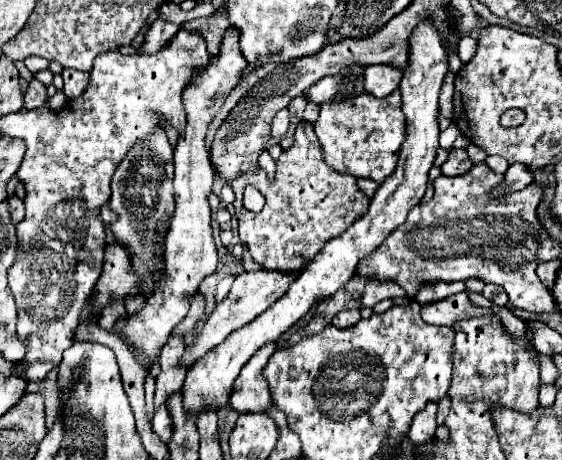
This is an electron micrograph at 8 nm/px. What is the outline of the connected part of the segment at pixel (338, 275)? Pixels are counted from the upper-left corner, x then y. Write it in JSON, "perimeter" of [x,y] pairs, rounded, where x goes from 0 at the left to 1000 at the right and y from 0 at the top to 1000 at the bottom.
{"perimeter":[[[765,48],[744,52],[744,61],[733,70],[730,83],[730,143],[719,148],[719,170],[712,178],[712,200],[715,200],[715,239],[722,248],[722,304],[712,326],[708,361],[698,383],[690,383],[676,409],[669,413],[655,461],[630,483],[612,509],[591,517],[580,526],[580,535],[559,557],[559,565],[534,591],[527,613],[512,626],[512,635],[495,648],[473,678],[466,678],[452,700],[441,700],[427,717],[406,730],[391,752],[384,752],[377,765],[370,765],[363,778],[356,778],[335,809],[331,826],[324,839],[324,874],[327,891],[338,909],[352,913],[352,904],[367,891],[391,891],[413,852],[413,835],[423,822],[431,796],[445,783],[445,774],[470,752],[473,743],[495,739],[527,696],[534,696],[566,648],[591,643],[598,630],[619,617],[619,609],[630,600],[637,570],[662,552],[669,535],[676,535],[726,470],[726,461],[747,443],[754,417],[758,417],[758,396],[762,396],[762,374],[772,361],[776,326],[779,326],[779,204],[786,191],[786,178],[797,157],[797,122],[786,100],[779,61],[769,57]]]}

